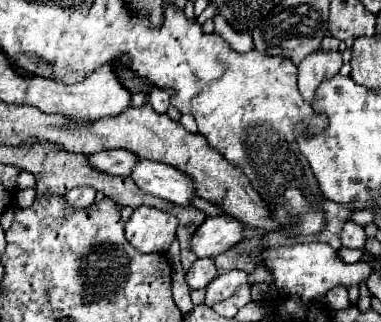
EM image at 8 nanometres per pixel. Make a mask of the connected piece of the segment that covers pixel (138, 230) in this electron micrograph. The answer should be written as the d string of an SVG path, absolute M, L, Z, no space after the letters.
M139 206L133 210L129 222L125 224L127 242L139 252L167 252L175 240L177 218L157 210Z

